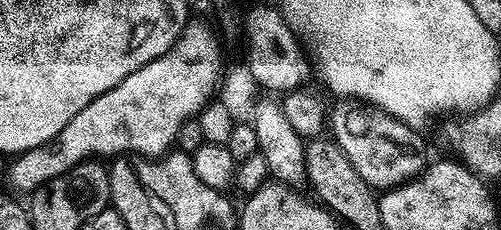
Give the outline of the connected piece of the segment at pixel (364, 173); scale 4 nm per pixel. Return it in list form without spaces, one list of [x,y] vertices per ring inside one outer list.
[[[340,98],[336,102],[328,112],[330,136],[341,147],[361,179],[365,179],[372,189],[386,191],[398,188],[423,172],[429,156],[425,153],[424,139],[412,124],[359,98]]]

